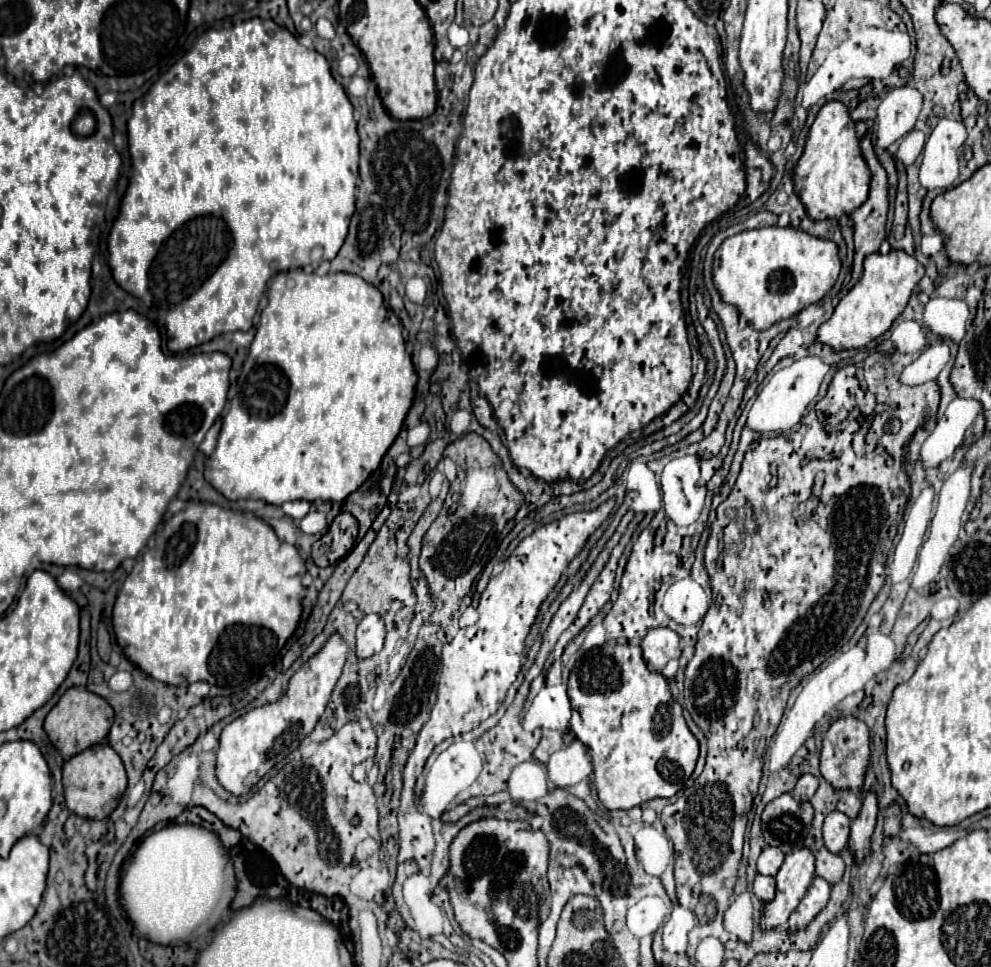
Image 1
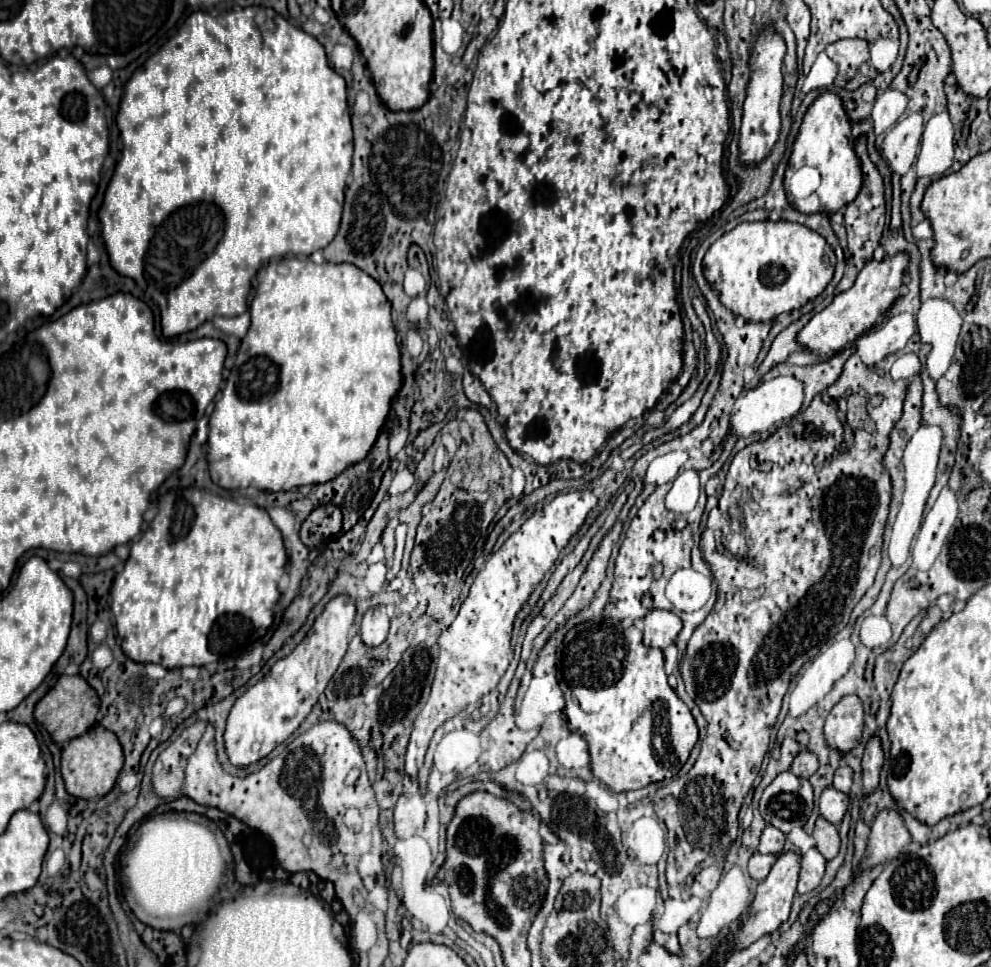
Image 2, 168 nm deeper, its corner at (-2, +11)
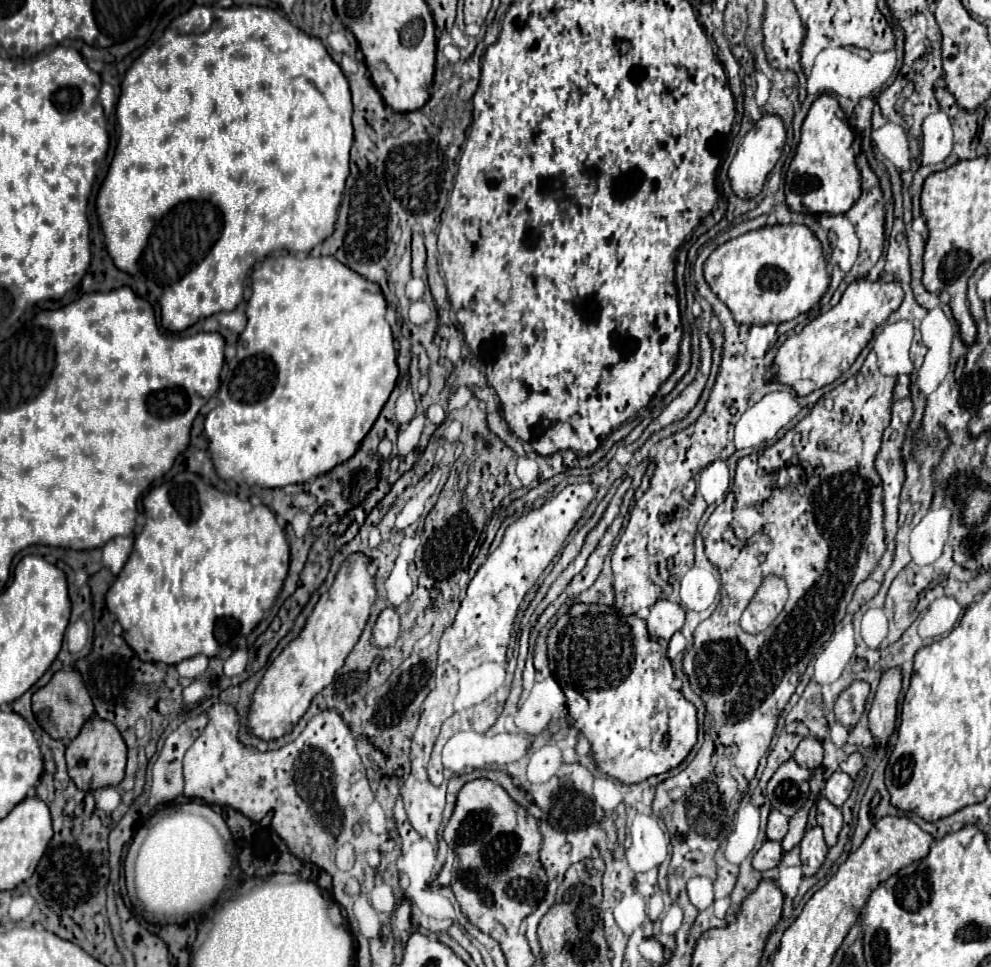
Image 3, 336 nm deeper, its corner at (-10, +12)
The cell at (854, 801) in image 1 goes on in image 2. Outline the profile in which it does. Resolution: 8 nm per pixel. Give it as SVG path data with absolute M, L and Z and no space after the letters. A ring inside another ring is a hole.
M841 765L837 771L835 771L835 777L833 777L833 787L843 791L843 793L849 793L851 791L851 783L853 783L853 769L849 765Z

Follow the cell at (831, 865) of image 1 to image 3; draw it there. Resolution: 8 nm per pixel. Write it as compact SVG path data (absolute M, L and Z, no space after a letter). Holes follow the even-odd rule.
M827 798L819 800L819 806L817 806L817 824L825 832L827 846L835 846L837 838L839 838L839 832L843 828L843 816L841 816L841 810L835 808Z

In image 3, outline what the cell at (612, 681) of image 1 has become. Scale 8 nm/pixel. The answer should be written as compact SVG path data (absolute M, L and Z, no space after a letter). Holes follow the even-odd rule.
M575 604L551 628L549 648L551 664L555 664L555 678L567 696L569 716L575 720L573 726L591 742L597 768L603 774L623 784L639 784L651 776L677 768L689 756L699 732L697 708L685 700L679 690L671 688L673 668L667 656L667 642L649 638L645 620L621 616L613 606ZM555 632L561 632L557 644Z

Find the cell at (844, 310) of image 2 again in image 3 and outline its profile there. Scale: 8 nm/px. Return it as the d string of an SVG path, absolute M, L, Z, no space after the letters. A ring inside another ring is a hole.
M855 280L847 286L837 306L819 314L799 334L789 336L783 342L773 364L775 378L783 384L793 386L793 390L799 396L807 396L809 392L835 382L845 370L851 368L859 352L873 338L875 328L883 324L889 318L889 314L901 306L901 302L903 290L901 284L895 280Z

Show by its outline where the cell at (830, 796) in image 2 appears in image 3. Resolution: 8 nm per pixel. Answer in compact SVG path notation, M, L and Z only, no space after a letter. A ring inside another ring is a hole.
M837 770L837 772L833 772L833 776L825 782L823 796L825 796L831 804L835 804L837 808L841 808L841 806L847 802L849 794L851 794L851 788L853 788L853 780L851 780L845 772Z

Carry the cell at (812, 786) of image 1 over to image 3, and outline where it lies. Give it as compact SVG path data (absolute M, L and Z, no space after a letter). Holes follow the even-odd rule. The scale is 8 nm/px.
M805 738L805 740L797 746L793 758L795 758L795 762L797 762L801 768L815 770L815 768L819 768L821 762L823 762L823 746L821 746L821 742L815 740L815 738Z

